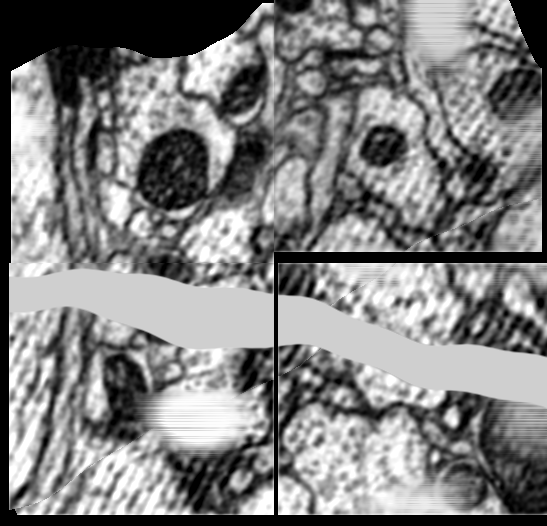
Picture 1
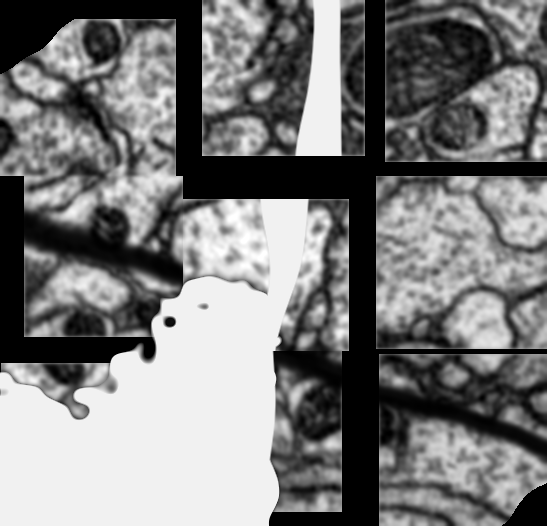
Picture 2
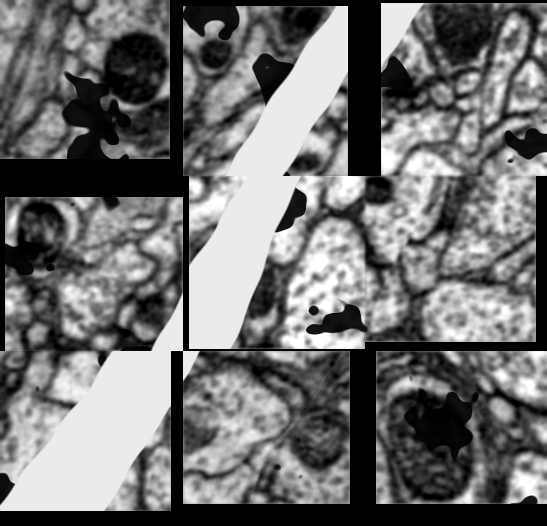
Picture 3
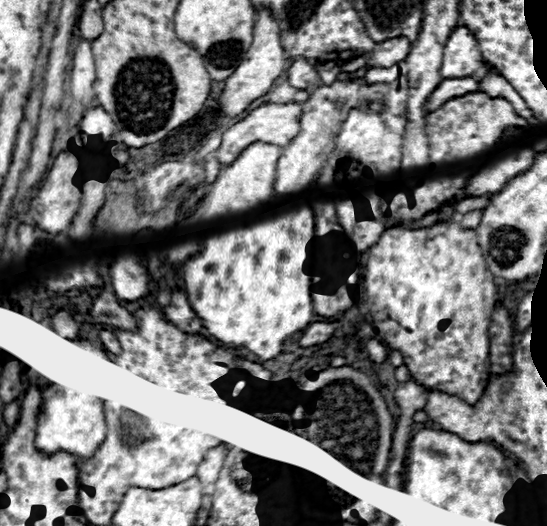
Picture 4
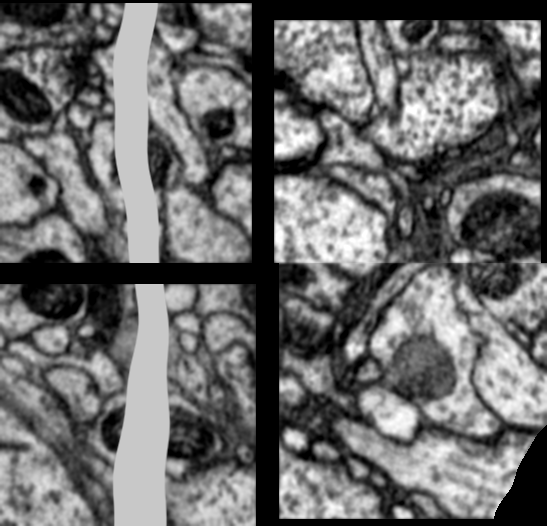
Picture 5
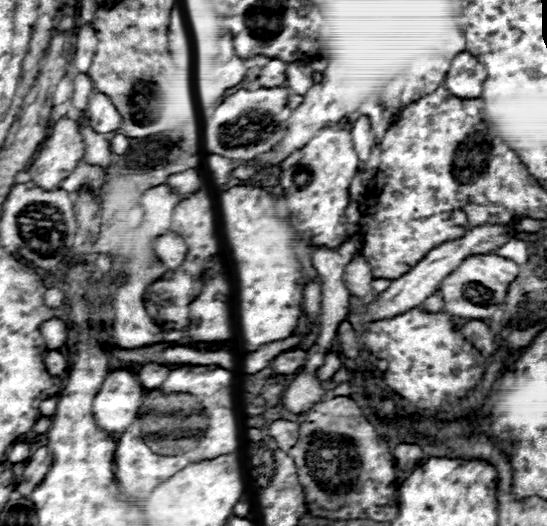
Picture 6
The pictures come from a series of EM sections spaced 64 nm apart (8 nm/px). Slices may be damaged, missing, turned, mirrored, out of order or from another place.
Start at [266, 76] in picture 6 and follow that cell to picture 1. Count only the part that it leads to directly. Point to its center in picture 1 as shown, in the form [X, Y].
[311, 82]

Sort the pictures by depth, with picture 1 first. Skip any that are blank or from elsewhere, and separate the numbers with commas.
1, 2, 4, 3, 5, 6

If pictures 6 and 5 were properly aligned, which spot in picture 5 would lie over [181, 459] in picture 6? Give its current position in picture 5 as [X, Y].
[464, 376]

